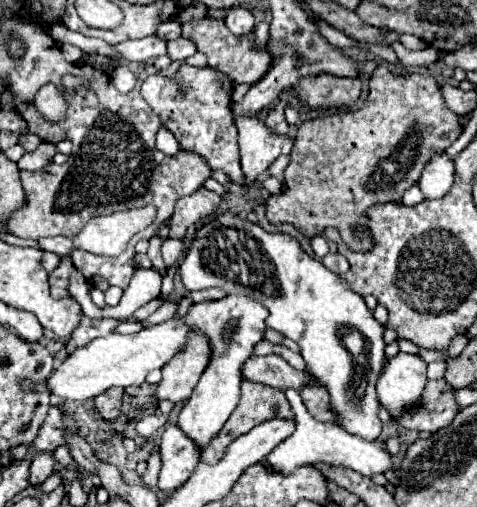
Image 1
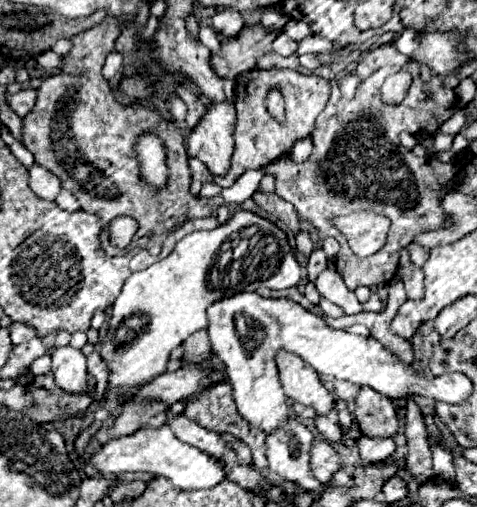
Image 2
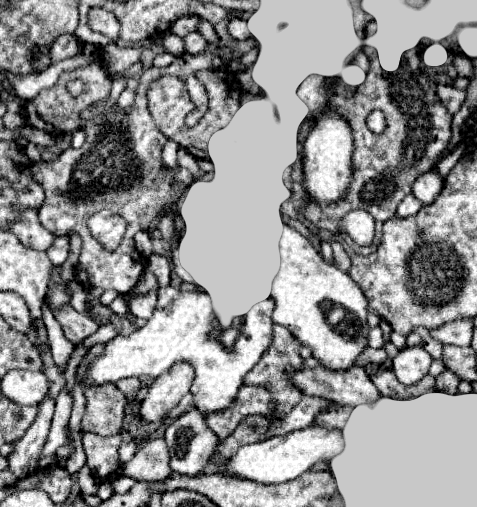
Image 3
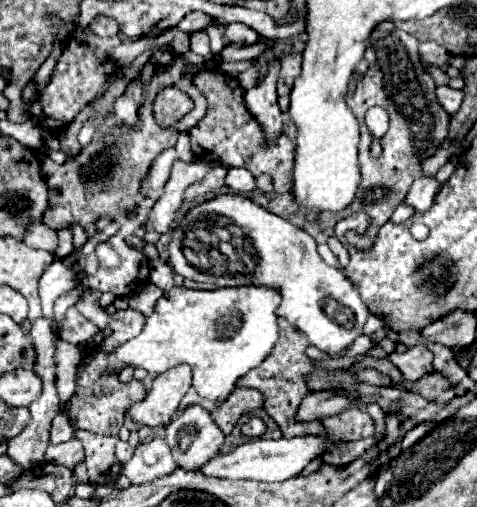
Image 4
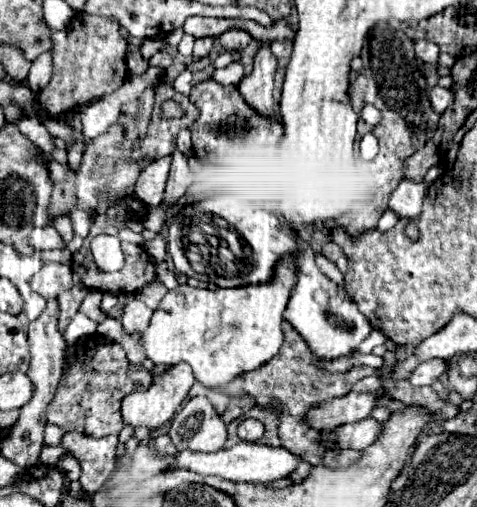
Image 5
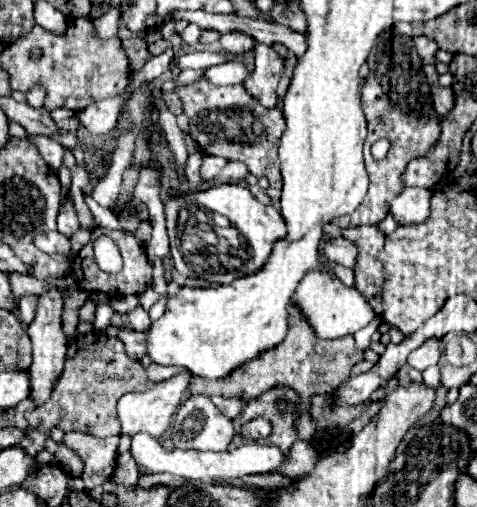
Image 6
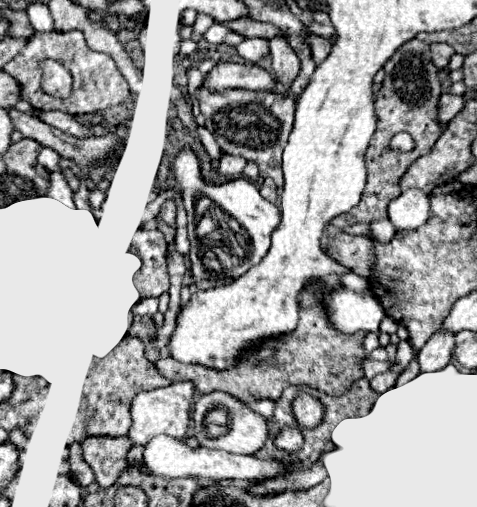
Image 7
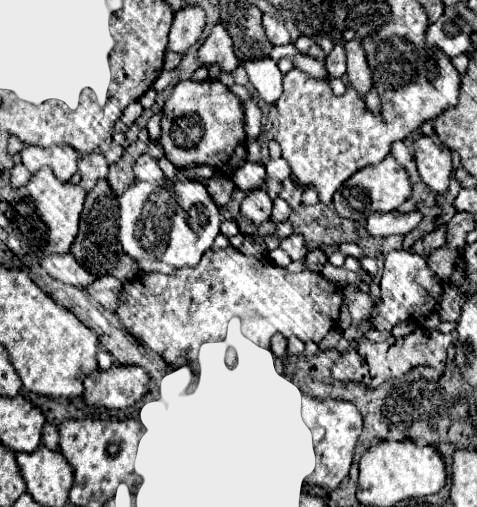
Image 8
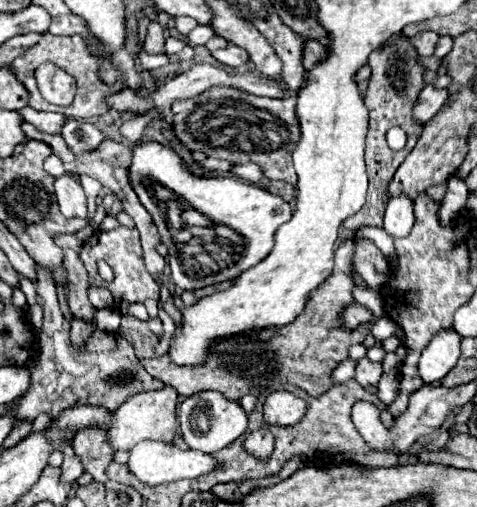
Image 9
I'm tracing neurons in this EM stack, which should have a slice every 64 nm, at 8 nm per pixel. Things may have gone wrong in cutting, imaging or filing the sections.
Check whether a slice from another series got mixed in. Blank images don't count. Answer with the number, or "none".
8

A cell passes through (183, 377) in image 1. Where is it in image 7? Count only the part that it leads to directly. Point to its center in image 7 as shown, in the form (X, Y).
(160, 412)

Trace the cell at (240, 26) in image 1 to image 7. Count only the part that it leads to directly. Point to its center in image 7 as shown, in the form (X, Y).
(255, 49)

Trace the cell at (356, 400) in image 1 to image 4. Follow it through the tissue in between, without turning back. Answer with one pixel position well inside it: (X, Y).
(275, 254)

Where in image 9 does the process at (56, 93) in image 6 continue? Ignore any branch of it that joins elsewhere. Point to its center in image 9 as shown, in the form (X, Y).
(91, 99)

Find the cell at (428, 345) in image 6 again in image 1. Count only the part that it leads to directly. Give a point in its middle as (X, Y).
(402, 387)

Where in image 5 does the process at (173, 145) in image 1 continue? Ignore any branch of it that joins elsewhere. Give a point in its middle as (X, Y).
(150, 189)

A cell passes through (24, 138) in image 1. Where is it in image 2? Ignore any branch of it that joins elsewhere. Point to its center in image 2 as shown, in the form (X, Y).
(442, 142)

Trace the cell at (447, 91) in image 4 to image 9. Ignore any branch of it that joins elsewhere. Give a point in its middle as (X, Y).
(430, 102)

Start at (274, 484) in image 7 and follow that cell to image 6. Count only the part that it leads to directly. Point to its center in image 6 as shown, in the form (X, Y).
(302, 459)

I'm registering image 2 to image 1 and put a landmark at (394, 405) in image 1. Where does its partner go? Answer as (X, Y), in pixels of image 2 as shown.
(79, 404)

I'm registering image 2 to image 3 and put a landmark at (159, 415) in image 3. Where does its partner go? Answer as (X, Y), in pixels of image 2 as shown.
(316, 415)

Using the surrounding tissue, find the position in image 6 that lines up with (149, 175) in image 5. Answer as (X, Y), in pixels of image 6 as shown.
(149, 173)

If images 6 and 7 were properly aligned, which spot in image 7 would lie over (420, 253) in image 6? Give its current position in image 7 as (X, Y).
(423, 254)

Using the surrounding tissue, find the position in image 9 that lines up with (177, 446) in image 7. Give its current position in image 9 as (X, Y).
(164, 448)

